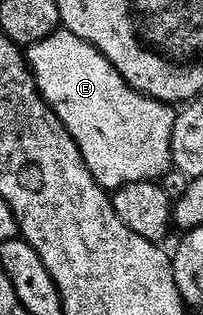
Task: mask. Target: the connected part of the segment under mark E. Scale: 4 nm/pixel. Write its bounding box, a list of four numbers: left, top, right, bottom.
[25,26,175,189]

